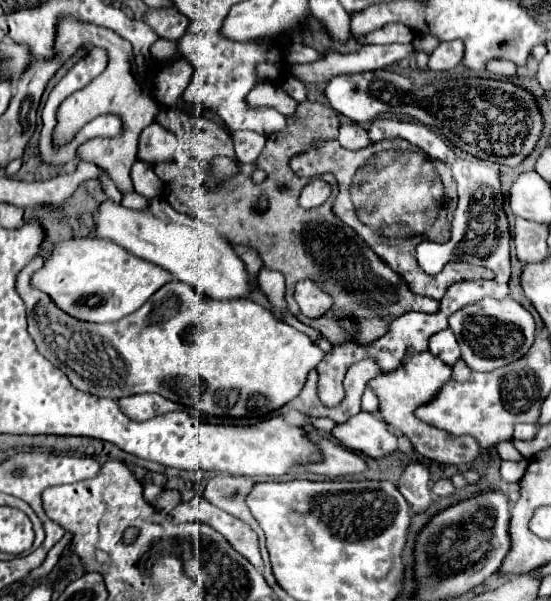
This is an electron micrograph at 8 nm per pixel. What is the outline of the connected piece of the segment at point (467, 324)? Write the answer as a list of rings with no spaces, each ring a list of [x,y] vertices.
[[[511,296],[503,300],[485,298],[477,304],[467,304],[467,308],[461,308],[449,316],[449,328],[457,338],[463,360],[477,372],[491,372],[525,356],[535,340],[533,316]]]

